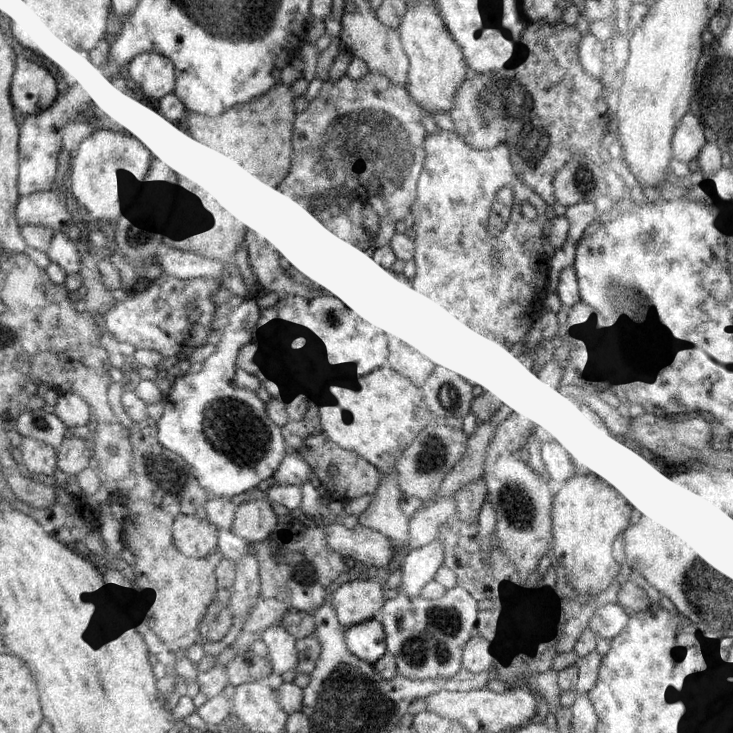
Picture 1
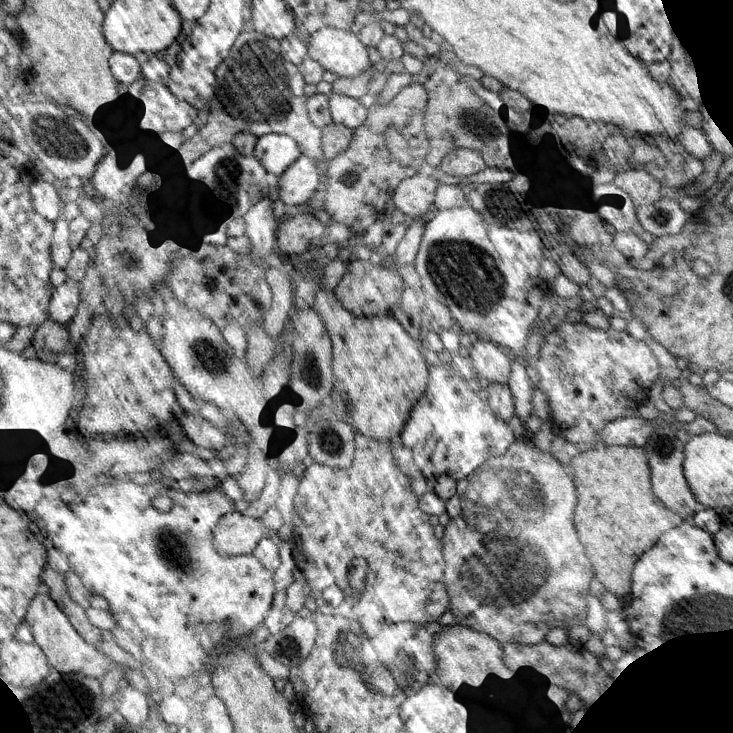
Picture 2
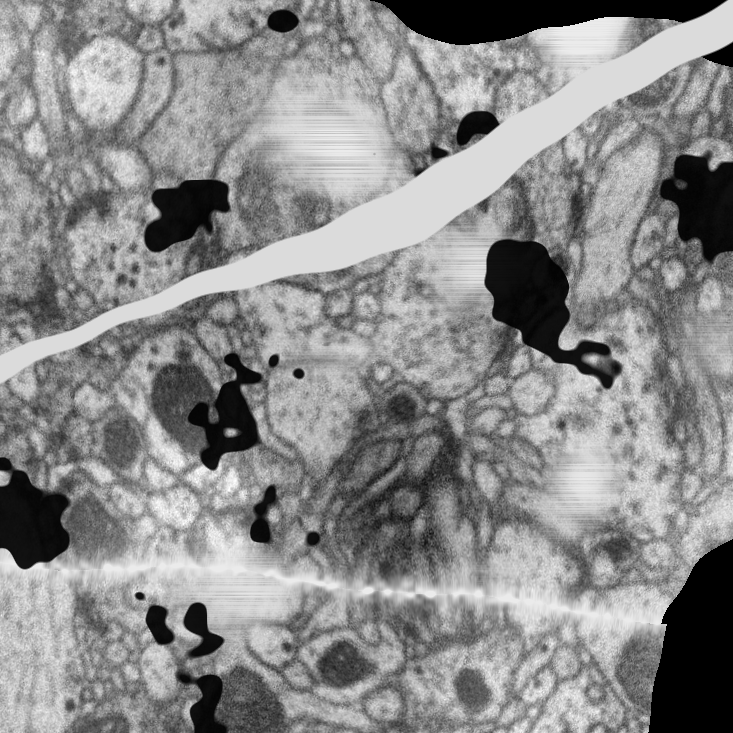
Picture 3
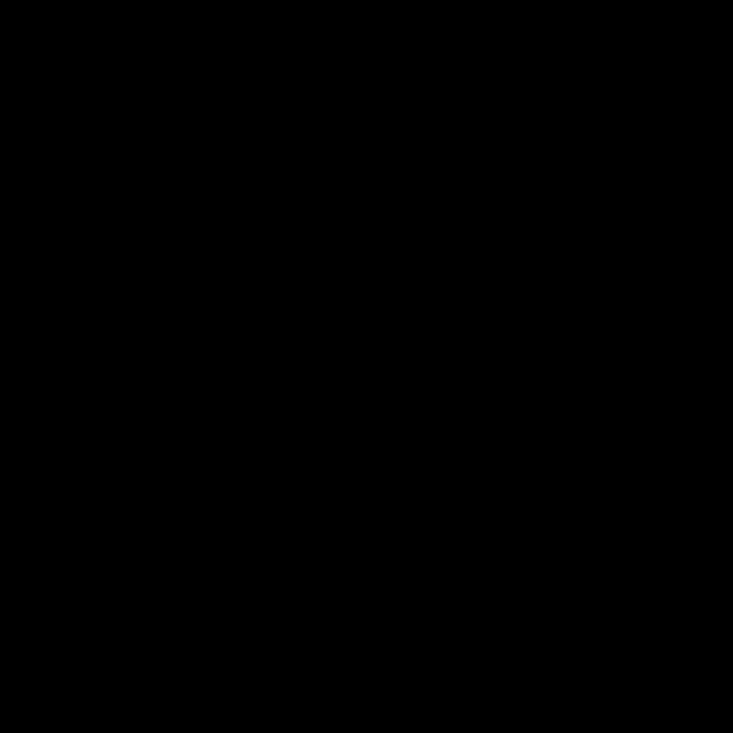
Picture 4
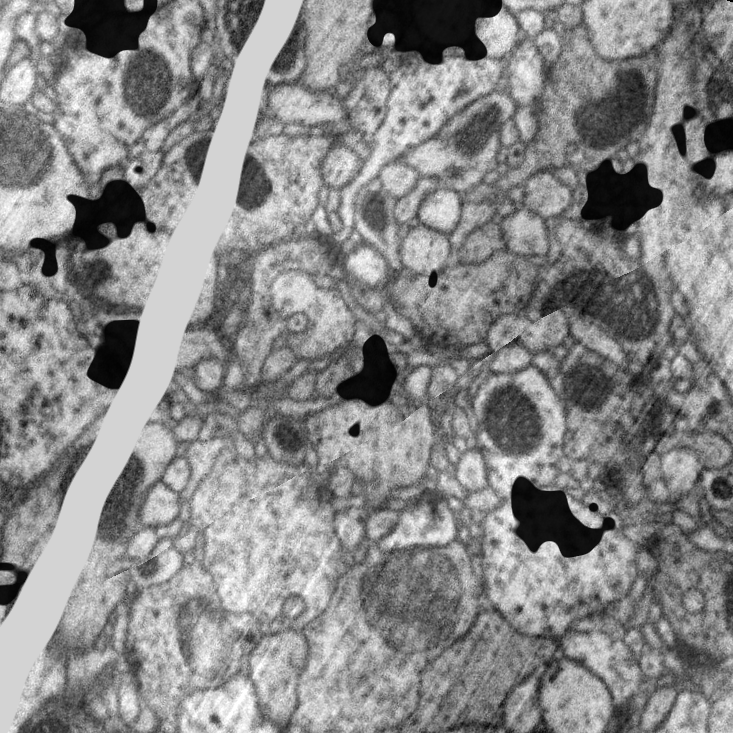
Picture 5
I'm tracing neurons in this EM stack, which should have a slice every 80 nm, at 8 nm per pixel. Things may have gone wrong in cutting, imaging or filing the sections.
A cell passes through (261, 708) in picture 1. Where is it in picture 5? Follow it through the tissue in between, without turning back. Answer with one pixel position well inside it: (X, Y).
(544, 195)

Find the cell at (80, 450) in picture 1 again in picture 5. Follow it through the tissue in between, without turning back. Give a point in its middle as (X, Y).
(679, 467)

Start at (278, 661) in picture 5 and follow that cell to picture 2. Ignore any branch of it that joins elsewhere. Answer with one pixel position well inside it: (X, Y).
(468, 665)

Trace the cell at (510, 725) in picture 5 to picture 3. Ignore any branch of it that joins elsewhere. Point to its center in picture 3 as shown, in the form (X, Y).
(158, 84)

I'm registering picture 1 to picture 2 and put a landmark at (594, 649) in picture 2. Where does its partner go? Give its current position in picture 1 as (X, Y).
(339, 39)

